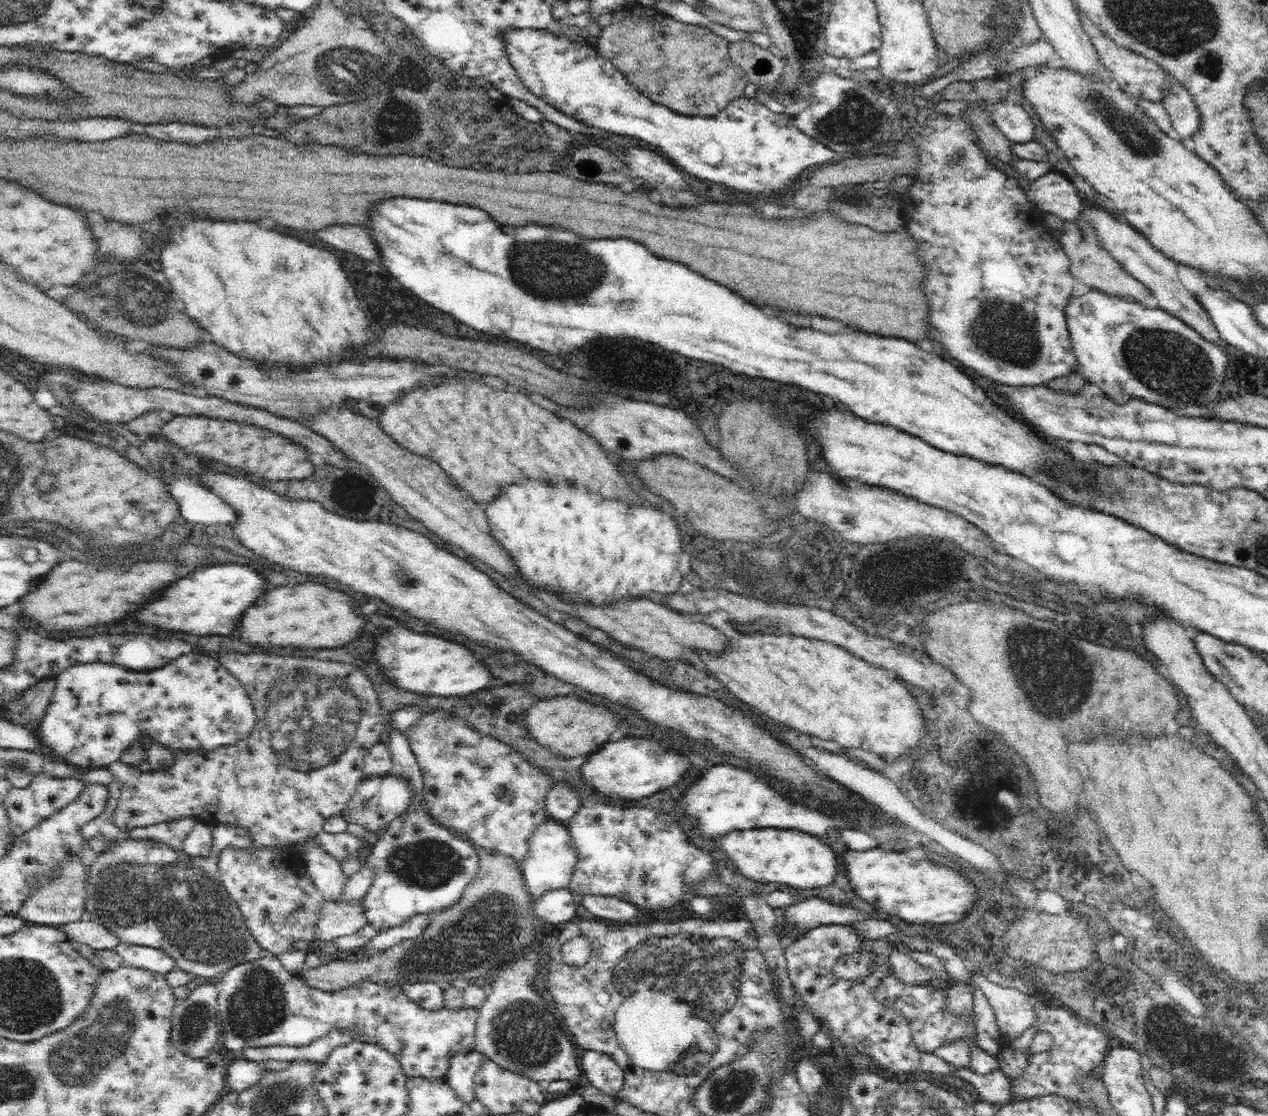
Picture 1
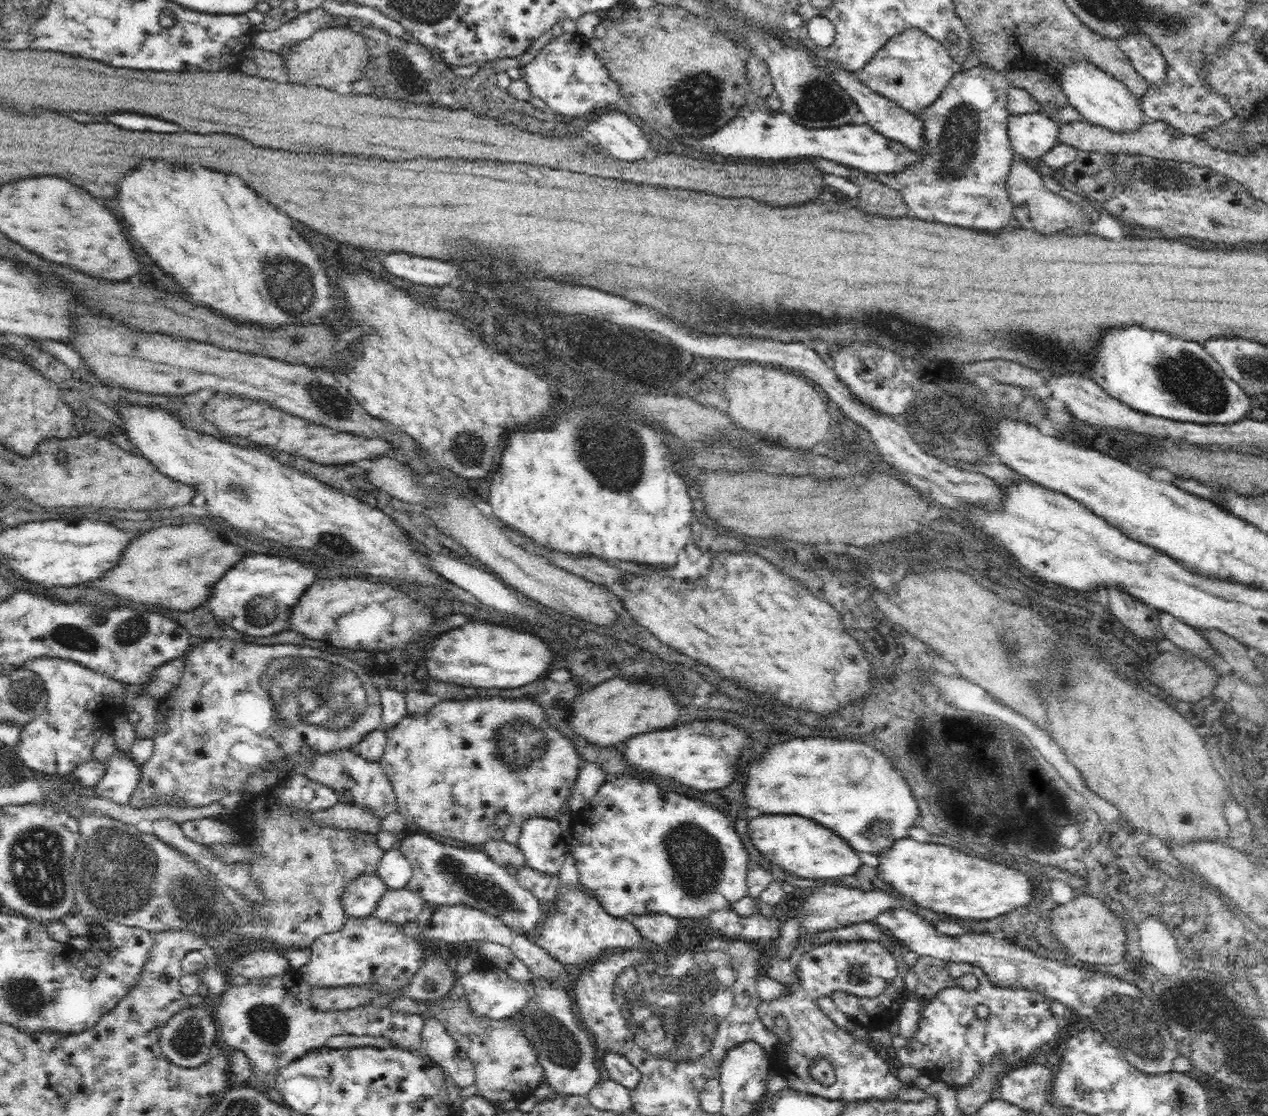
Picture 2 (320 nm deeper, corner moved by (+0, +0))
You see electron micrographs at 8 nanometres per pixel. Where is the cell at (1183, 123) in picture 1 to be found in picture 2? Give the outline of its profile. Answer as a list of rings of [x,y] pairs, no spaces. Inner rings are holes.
[[[1136,35],[1118,41],[1123,51],[1130,57],[1134,68],[1149,85],[1152,84],[1152,86],[1160,88],[1167,83],[1168,64],[1166,64],[1162,53],[1150,44],[1146,37]]]

